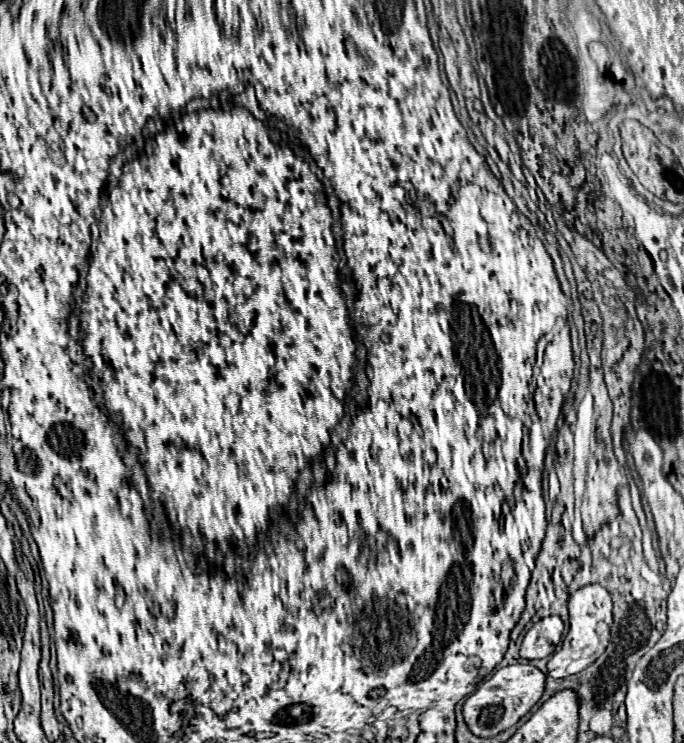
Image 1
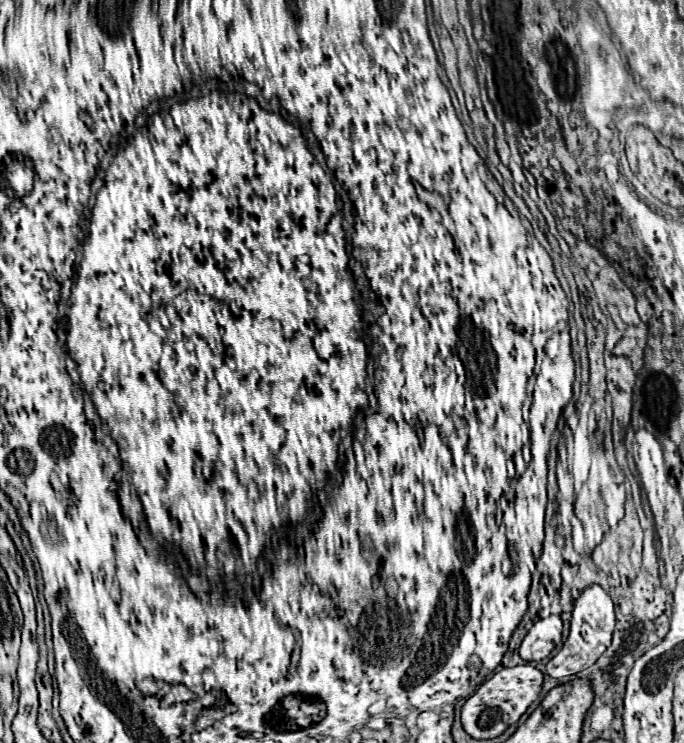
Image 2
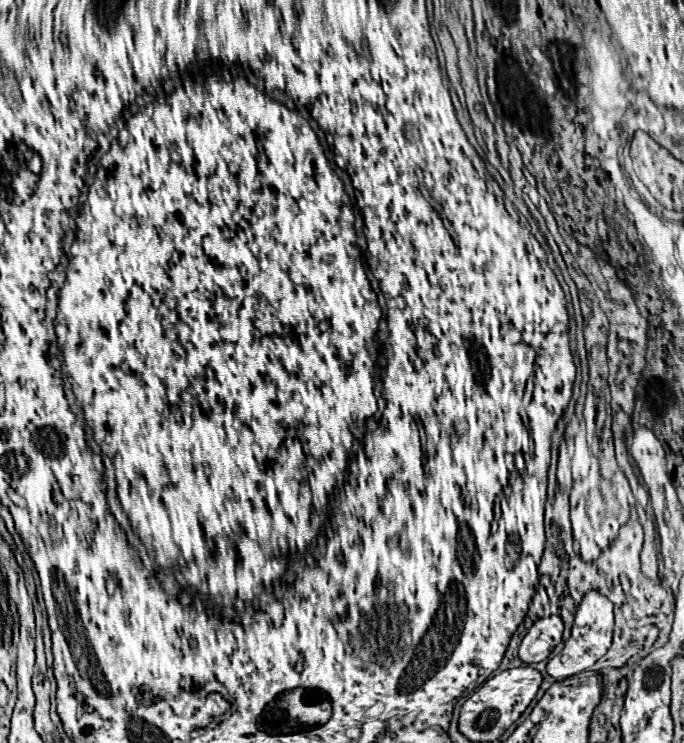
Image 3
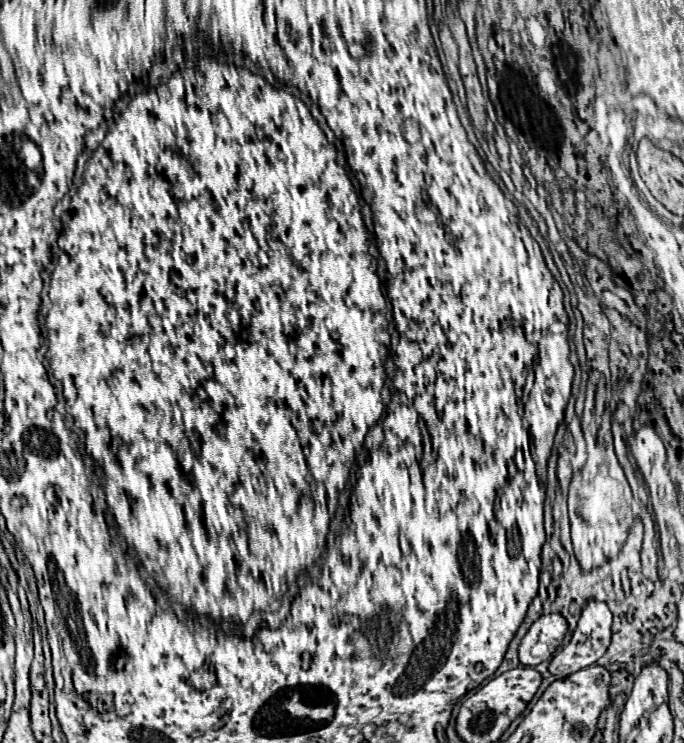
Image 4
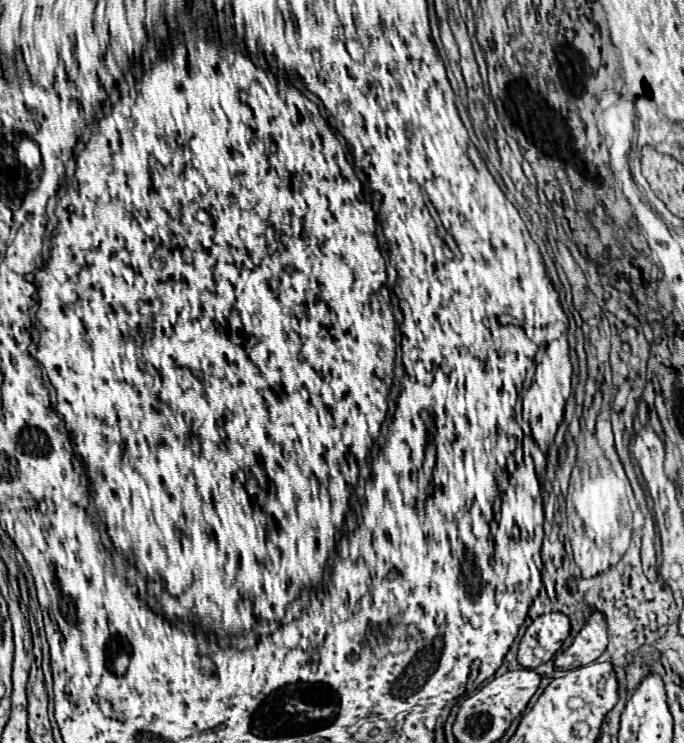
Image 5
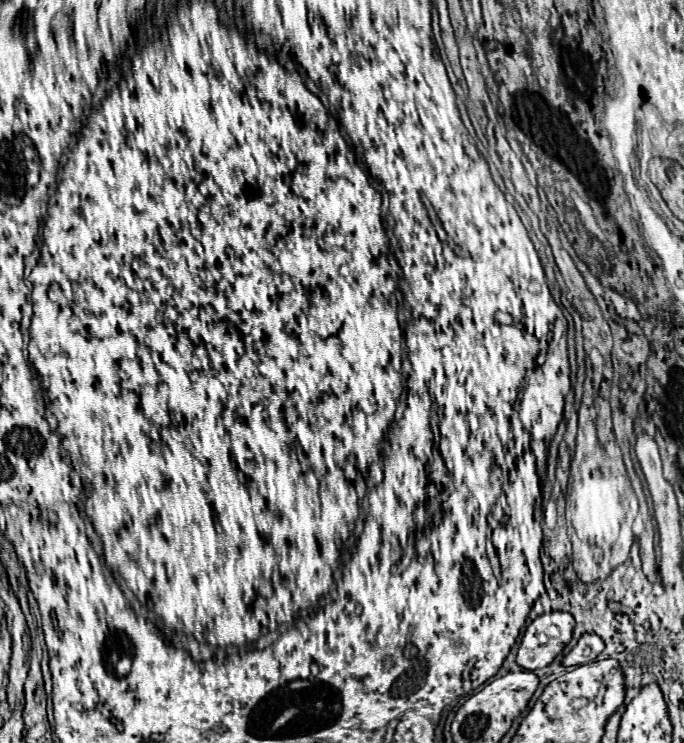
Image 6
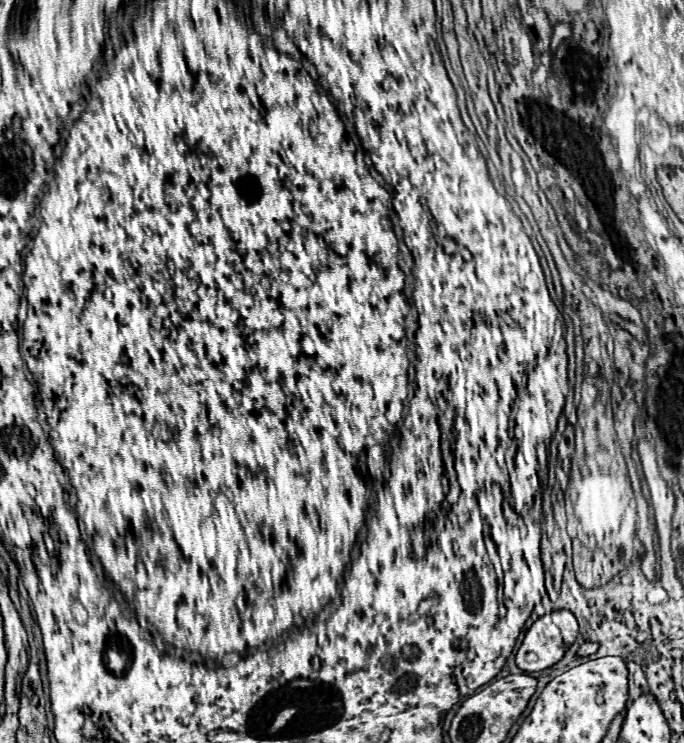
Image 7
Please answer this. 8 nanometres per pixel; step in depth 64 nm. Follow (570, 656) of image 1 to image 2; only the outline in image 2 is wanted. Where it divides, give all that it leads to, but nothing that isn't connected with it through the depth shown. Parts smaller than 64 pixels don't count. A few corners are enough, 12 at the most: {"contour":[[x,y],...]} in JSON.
{"contour":[[600,586],[574,602],[568,640],[546,664],[556,680],[592,666],[614,630]]}

